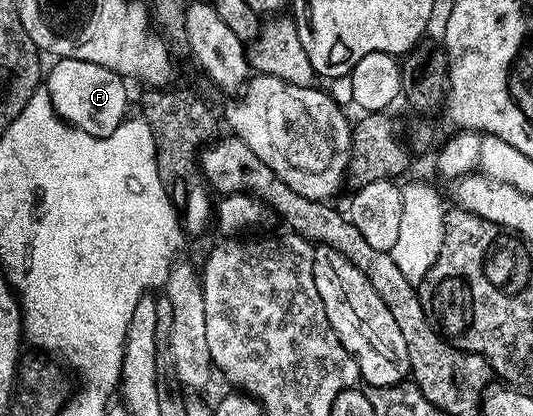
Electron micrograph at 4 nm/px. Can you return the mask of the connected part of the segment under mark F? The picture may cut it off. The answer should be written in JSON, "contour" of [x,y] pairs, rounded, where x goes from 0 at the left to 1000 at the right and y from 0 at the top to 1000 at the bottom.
{"contour":[[[107,139],[98,154],[96,171],[92,163],[86,180],[86,216],[111,281],[174,329],[195,332],[210,325],[240,276],[235,188],[223,183],[214,166],[148,142]]]}

